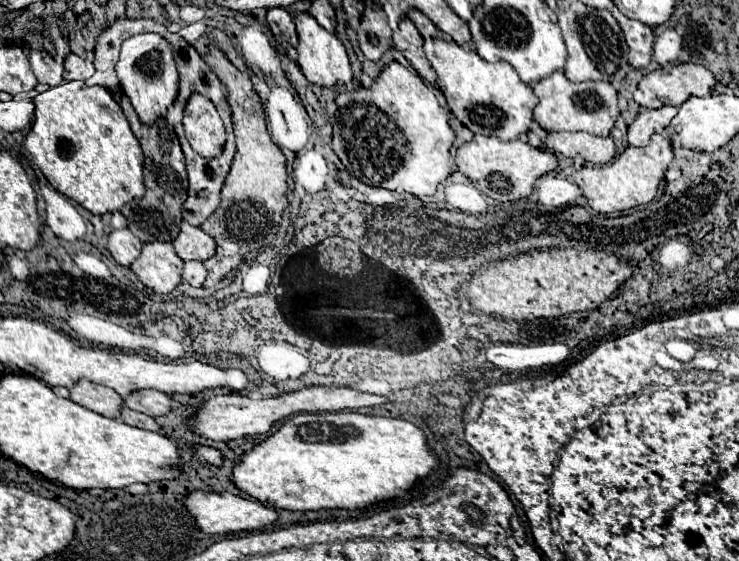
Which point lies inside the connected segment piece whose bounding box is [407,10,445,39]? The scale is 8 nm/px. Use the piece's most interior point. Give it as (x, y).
(428, 29)

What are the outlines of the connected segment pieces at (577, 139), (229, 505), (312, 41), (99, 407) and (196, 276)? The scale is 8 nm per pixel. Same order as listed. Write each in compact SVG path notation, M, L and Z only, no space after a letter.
M549 132L545 148L571 158L581 154L593 164L607 164L615 158L615 144L609 136L593 136L585 132Z
M193 490L183 500L185 510L197 520L199 530L205 534L229 534L229 532L251 532L259 530L263 526L269 526L277 520L277 512L257 500L241 498L233 494L217 494L217 492L201 492Z
M303 12L303 14L297 14L295 18L295 26L297 26L297 34L299 34L299 44L297 44L297 64L299 68L303 70L305 78L311 82L311 84L317 84L317 86L335 86L335 84L349 84L353 80L353 70L351 70L351 64L349 64L349 56L341 44L341 40L327 32L325 28L319 28L317 20Z
M79 380L69 392L69 400L107 418L117 418L123 406L123 398L115 390L89 380Z
M185 262L185 266L183 266L183 278L191 286L203 286L205 276L207 276L207 272L205 272L205 268L203 268L201 262Z

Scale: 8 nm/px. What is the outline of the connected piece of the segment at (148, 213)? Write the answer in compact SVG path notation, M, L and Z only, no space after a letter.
M123 96L121 98L121 108L131 124L133 134L137 136L141 148L143 148L143 172L145 172L145 186L147 192L141 200L129 202L121 212L127 218L127 228L135 232L143 242L153 242L153 240L163 240L163 242L173 242L175 236L179 234L181 228L181 206L187 200L187 172L185 172L185 156L179 146L177 134L171 128L171 124L165 118L159 118L153 126L143 124L131 102Z

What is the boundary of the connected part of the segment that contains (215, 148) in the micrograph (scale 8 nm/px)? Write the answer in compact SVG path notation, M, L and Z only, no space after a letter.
M193 94L183 116L185 136L195 152L205 158L219 156L225 144L225 128L215 106L201 94Z

